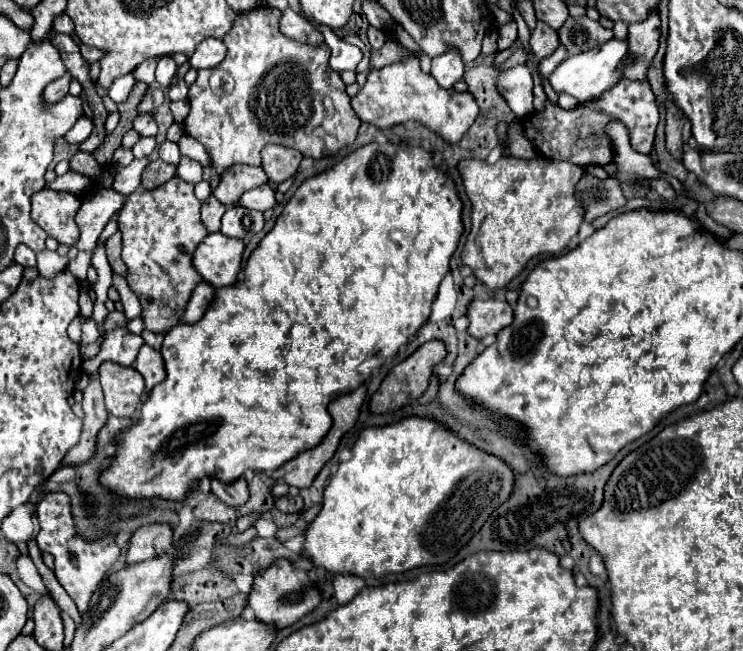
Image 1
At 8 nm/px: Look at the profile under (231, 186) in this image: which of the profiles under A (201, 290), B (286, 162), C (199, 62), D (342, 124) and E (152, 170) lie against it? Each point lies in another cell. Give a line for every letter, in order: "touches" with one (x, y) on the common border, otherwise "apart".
A: apart
B: touches (264, 171)
C: apart
D: touches (241, 163)
E: apart

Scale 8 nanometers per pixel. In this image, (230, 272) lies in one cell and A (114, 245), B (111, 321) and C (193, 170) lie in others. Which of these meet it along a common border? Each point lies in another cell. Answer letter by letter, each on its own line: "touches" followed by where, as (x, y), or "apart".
A: apart
B: apart
C: apart

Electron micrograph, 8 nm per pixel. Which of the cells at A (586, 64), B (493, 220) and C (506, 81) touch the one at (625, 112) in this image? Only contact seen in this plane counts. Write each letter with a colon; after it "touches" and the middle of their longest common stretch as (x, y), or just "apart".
A: touches (601, 93)
B: touches (565, 159)
C: touches (528, 114)

